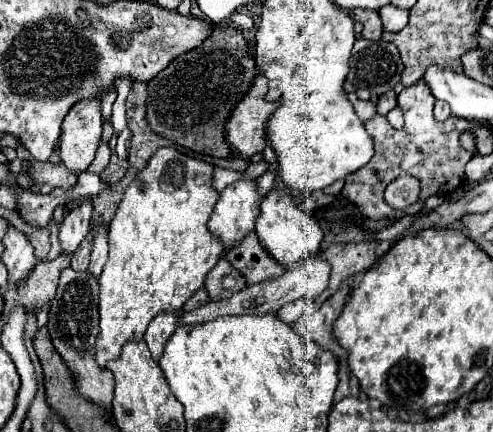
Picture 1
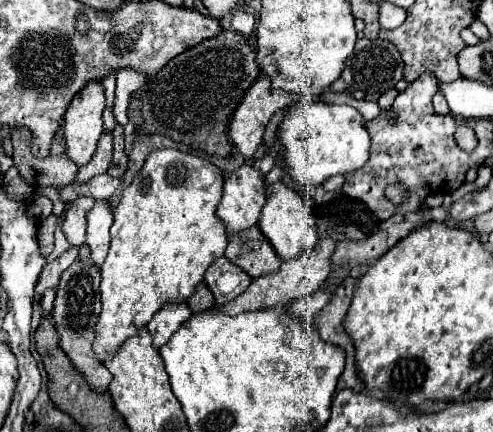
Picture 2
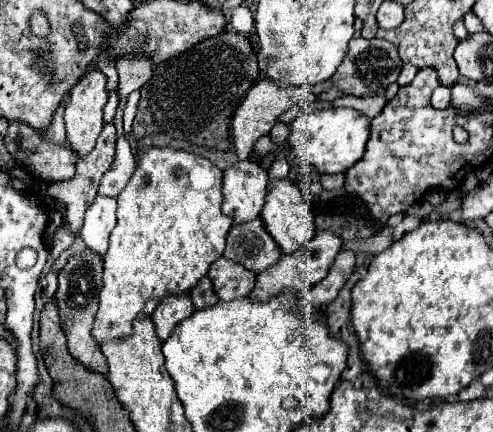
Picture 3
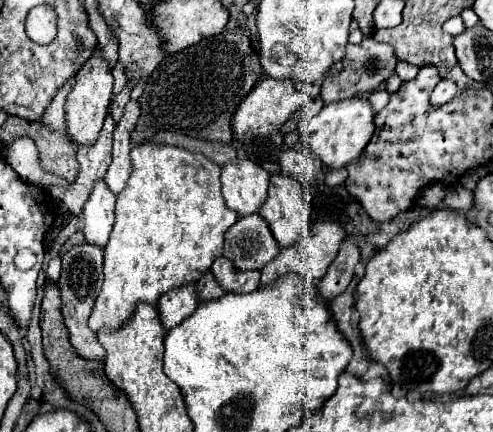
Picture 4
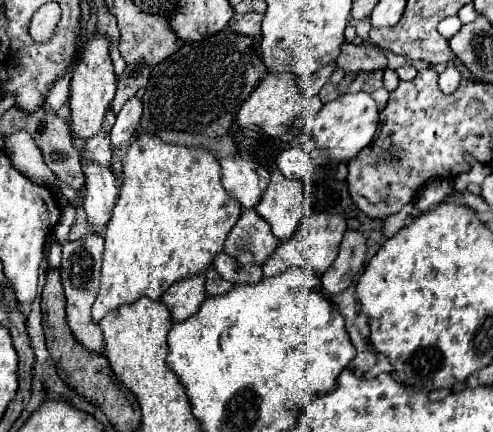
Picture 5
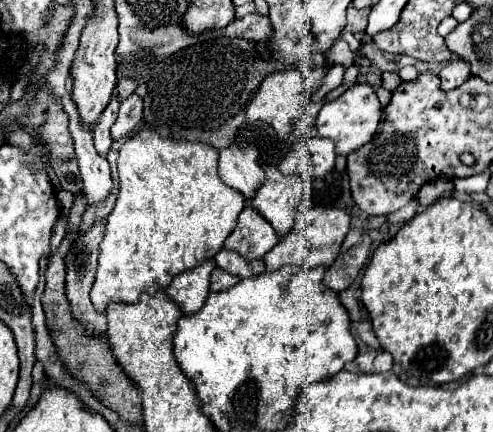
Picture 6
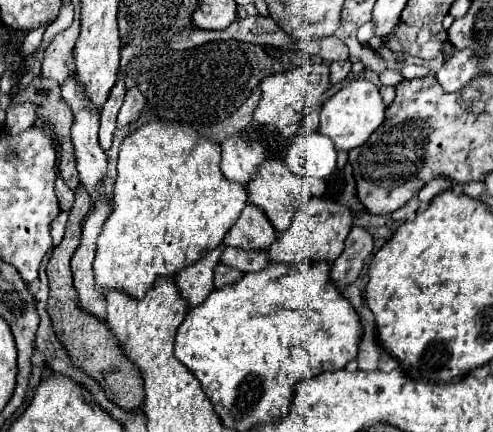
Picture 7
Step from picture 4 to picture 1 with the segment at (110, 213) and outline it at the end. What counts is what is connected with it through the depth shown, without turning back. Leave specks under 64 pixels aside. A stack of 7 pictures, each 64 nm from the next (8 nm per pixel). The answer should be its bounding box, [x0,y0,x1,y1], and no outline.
[88,224,108,278]

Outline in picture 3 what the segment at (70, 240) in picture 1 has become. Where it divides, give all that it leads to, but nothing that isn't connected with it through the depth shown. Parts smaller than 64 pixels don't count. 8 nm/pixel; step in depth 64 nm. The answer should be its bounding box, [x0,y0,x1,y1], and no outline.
[48,124,116,236]

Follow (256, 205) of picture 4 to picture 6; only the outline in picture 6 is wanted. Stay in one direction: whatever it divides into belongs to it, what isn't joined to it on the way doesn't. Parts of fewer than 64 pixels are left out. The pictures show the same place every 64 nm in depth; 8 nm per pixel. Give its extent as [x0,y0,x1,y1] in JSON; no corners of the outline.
[220,144,266,202]

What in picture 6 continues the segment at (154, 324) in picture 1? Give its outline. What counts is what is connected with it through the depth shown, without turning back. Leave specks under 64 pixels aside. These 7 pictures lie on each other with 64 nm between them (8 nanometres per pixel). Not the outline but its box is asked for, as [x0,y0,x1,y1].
[166,260,214,316]

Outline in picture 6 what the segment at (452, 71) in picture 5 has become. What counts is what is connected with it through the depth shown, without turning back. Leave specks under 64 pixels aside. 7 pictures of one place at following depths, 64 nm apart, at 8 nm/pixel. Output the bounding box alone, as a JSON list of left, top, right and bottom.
[438,58,470,90]

